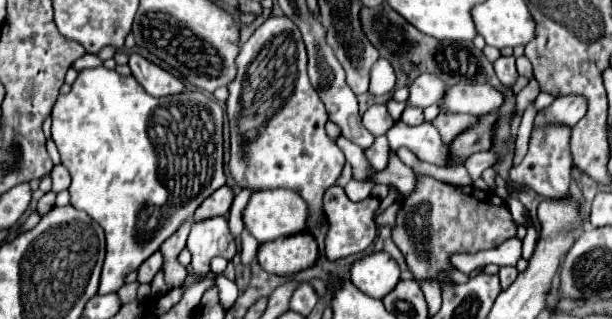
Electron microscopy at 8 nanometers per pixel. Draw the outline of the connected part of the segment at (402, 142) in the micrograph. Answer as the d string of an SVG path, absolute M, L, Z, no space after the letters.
M397 120L391 126L391 130L387 130L387 138L389 138L389 148L393 152L397 152L399 148L409 148L425 162L431 162L435 166L447 164L449 150L443 150L439 132L429 122L423 122L419 126L407 126L405 122Z

